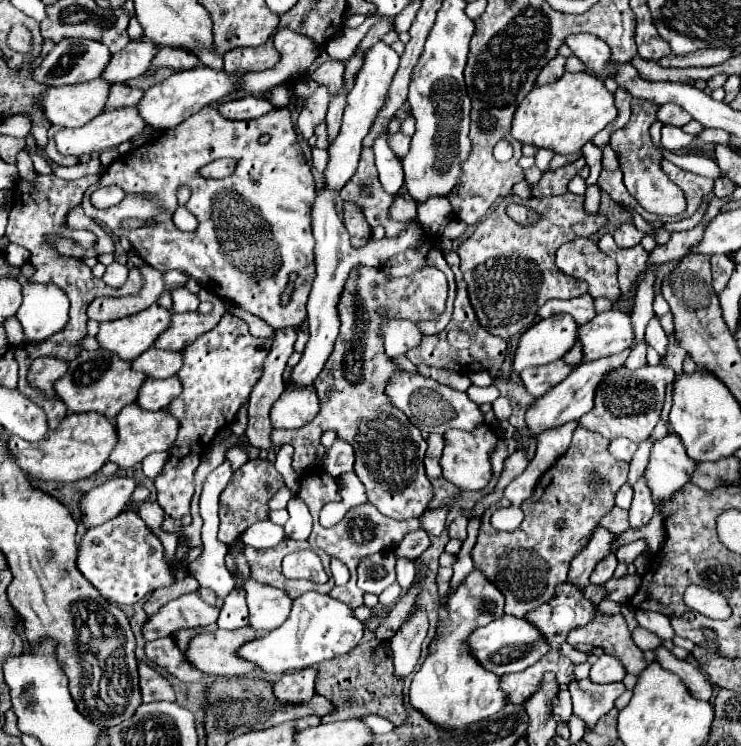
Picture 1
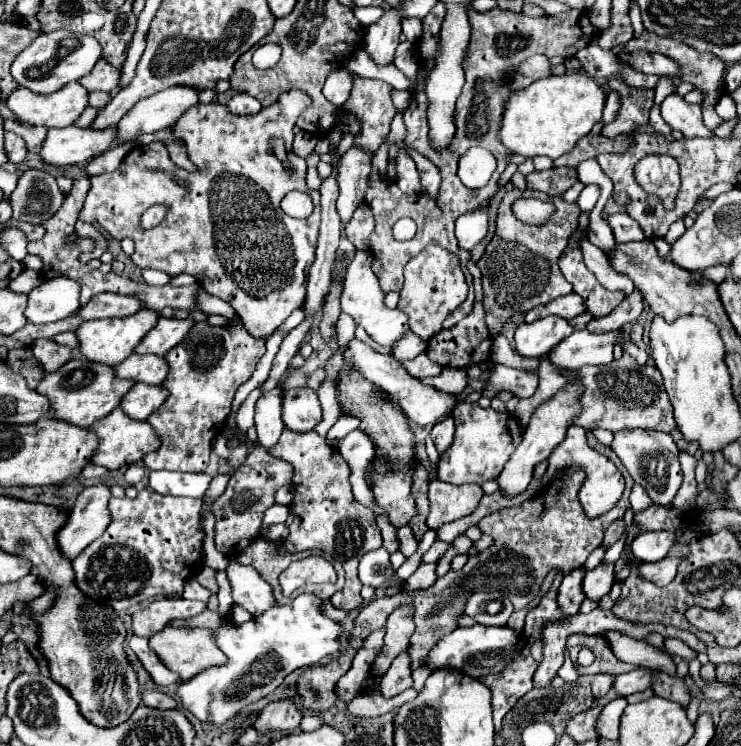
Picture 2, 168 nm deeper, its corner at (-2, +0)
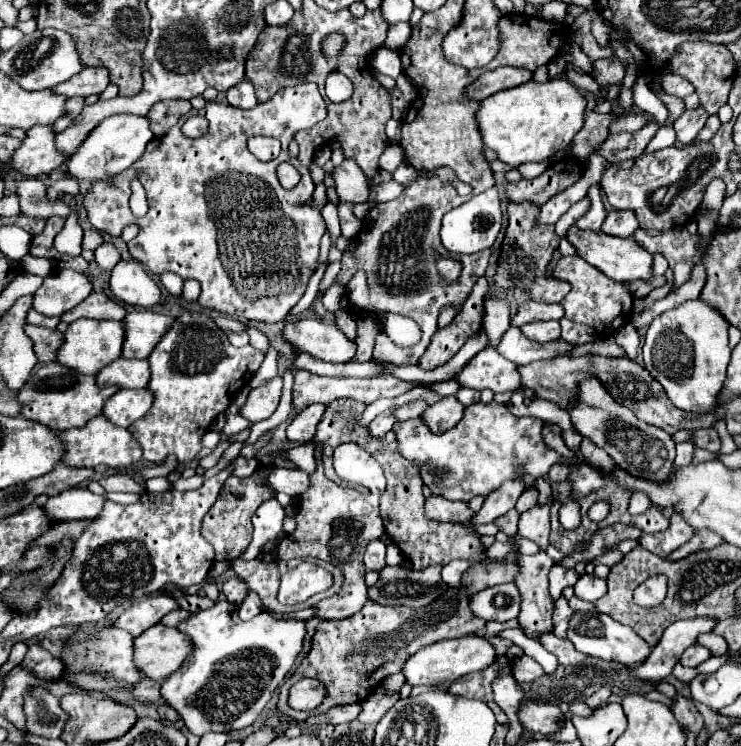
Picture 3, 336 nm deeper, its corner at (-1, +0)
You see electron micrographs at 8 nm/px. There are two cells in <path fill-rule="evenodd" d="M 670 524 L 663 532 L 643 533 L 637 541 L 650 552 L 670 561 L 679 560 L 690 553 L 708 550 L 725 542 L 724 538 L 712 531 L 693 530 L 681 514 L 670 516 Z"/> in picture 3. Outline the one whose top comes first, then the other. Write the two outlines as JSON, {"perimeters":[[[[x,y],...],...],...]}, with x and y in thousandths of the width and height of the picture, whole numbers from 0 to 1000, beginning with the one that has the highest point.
{"perimeters":[[[[910,688],[904,692],[904,702],[895,713],[883,716],[868,714],[868,718],[860,725],[866,729],[869,735],[874,735],[877,740],[892,745],[892,748],[901,749],[916,732],[934,723],[937,712],[926,697],[920,694],[919,689]]],[[[954,709],[937,712],[934,723],[920,729],[920,732],[916,732],[911,740],[907,740],[907,744],[901,745],[901,751],[916,751],[924,745],[930,745],[931,741],[964,735],[976,727],[978,727],[978,724],[974,718],[961,714],[961,712],[955,712]]]]}

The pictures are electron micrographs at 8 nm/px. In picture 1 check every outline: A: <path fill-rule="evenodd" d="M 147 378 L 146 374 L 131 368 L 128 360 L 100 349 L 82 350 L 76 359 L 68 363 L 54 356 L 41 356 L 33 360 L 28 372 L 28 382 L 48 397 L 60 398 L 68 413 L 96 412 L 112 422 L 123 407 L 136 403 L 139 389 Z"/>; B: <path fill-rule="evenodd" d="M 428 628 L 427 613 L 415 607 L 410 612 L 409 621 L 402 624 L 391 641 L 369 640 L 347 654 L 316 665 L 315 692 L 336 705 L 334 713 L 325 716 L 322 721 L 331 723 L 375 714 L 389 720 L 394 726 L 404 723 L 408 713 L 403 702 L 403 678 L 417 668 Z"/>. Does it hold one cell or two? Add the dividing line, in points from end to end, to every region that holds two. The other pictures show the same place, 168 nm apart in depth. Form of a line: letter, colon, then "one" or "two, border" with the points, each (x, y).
A: two, border (68, 363), (64, 374), (52, 385), (56, 395)
B: two, border (389, 641), (388, 646), (392, 655), (392, 672), (402, 679)

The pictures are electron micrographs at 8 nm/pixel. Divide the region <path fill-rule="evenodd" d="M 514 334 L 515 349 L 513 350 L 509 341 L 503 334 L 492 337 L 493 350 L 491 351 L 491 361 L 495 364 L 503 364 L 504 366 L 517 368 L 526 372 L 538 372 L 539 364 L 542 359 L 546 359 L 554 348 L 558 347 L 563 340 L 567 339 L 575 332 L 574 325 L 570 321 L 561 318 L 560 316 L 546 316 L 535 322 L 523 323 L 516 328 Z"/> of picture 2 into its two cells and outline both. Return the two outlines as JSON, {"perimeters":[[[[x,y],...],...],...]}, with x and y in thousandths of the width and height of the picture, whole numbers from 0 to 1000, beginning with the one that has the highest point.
{"perimeters":[[[[737,424],[706,433],[694,448],[695,468],[709,480],[737,481],[748,466],[776,445],[775,436],[756,424]]],[[[679,448],[664,452],[665,469],[663,471],[663,484],[668,488],[679,488],[680,491],[698,493],[710,499],[726,499],[729,484],[726,480],[709,480],[692,469],[687,457]]]]}

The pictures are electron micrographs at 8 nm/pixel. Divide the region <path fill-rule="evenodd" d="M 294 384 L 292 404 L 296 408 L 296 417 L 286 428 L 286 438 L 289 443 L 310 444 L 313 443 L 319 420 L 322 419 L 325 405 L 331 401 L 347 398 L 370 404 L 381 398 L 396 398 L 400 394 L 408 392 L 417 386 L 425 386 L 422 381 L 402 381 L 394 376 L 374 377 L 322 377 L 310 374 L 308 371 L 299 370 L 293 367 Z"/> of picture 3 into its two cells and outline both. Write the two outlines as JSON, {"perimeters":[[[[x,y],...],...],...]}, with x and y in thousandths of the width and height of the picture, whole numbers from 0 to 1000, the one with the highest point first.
{"perimeters":[[[[395,492],[397,515],[394,542],[399,547],[399,555],[413,548],[417,542],[435,540],[445,542],[447,538],[468,534],[499,542],[514,534],[534,534],[540,528],[551,525],[563,517],[574,517],[570,511],[543,511],[532,504],[505,504],[505,505],[435,505],[418,501],[416,497],[404,496]]],[[[417,542],[413,548],[404,552],[386,574],[386,587],[390,594],[418,595],[422,594],[430,563],[435,562],[439,542]]]]}

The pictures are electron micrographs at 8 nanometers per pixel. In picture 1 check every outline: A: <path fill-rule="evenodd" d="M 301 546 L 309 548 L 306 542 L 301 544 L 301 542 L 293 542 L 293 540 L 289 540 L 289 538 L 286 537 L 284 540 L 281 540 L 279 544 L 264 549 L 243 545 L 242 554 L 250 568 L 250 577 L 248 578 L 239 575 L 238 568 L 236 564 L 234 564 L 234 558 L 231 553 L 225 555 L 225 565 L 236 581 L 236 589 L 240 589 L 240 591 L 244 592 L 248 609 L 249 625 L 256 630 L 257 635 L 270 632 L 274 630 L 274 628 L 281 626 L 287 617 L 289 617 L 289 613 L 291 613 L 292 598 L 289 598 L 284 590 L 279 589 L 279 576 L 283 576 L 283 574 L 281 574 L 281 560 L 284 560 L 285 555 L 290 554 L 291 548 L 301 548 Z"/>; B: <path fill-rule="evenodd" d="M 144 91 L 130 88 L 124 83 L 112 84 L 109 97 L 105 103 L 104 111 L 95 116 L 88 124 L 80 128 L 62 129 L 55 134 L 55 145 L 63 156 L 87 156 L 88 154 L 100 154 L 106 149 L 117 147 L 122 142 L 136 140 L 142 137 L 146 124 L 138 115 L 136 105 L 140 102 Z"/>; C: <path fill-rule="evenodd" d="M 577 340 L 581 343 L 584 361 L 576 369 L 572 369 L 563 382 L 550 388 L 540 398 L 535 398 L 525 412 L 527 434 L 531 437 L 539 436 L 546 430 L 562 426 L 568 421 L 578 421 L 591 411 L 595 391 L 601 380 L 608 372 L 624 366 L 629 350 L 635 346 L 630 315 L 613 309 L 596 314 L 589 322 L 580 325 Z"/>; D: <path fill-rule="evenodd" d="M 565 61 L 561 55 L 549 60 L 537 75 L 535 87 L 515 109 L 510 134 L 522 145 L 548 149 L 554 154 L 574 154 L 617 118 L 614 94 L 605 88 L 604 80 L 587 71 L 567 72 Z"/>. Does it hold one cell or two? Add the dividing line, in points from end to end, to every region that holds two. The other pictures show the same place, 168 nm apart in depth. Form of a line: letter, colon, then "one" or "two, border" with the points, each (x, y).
A: two, border (250, 577), (252, 576), (258, 581), (269, 583), (278, 588)
B: two, border (135, 106), (123, 106), (104, 111)
C: two, border (627, 352), (623, 350), (605, 357), (584, 361)
D: two, border (566, 71), (555, 81), (536, 85)

